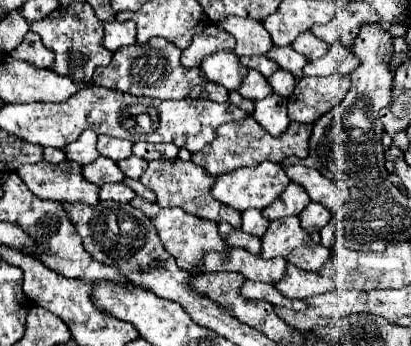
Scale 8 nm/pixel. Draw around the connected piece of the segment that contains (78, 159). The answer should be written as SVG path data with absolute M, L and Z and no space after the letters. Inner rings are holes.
M87 129L79 135L77 141L63 147L63 151L65 151L69 161L75 161L79 165L87 165L87 163L91 163L99 157L99 151L95 149L95 143L97 143L97 133L91 133L91 129Z

